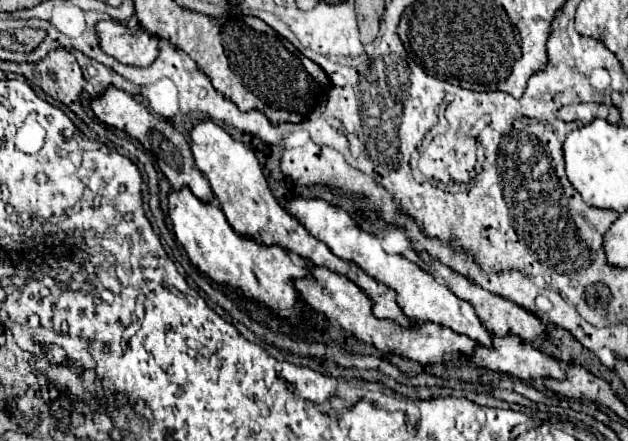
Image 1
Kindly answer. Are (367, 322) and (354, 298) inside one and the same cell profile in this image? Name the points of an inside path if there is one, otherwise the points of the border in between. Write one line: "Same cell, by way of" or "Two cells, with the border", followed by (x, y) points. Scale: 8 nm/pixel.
Same cell, by way of (354, 311)

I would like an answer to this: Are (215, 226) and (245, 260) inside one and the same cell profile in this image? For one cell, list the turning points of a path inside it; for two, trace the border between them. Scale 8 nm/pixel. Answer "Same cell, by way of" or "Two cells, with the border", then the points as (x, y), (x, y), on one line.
Same cell, by way of (222, 247)

